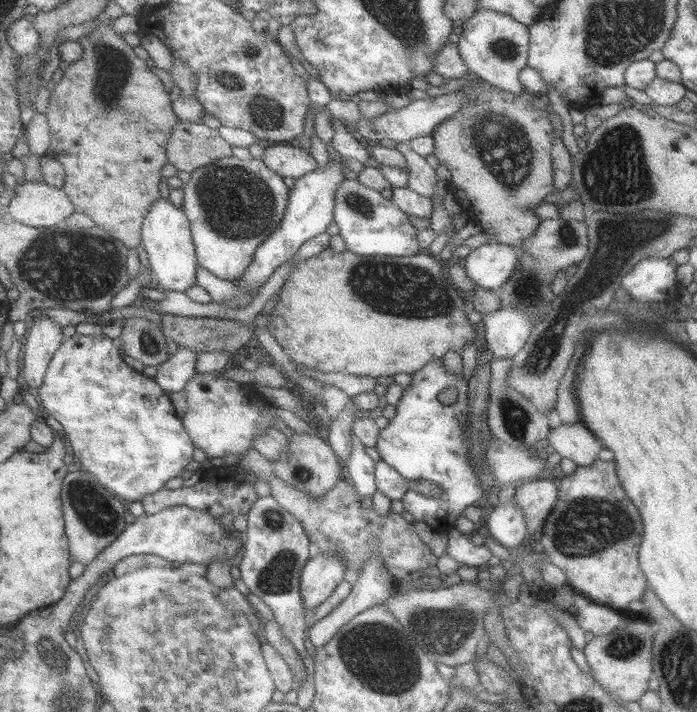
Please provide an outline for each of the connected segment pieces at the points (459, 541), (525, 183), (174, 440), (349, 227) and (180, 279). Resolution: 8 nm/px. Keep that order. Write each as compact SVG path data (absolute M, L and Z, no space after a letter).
M457 527L450 531L448 556L468 567L483 567L492 563L494 552L486 544L476 546L471 540L471 534L461 532Z
M488 82L474 83L466 85L461 91L466 93L468 97L476 99L470 101L460 112L457 112L453 117L445 120L433 134L436 139L435 155L440 160L440 163L446 166L453 175L453 180L449 183L449 190L457 195L460 205L464 209L465 215L473 219L477 224L481 225L485 231L496 232L498 234L498 242L513 245L514 247L523 248L523 242L526 238L534 236L534 231L538 230L538 226L542 224L541 219L538 218L531 210L533 206L544 203L543 200L554 192L554 160L553 160L553 146L555 132L552 130L552 124L548 120L548 110L542 110L540 107L531 105L534 101L534 95L526 89L524 94L516 96L512 92L499 88Z
M76 333L73 337L66 339L60 350L57 352L53 363L50 365L44 386L39 389L43 405L47 412L55 417L64 427L66 431L66 441L70 445L71 452L76 456L76 466L94 474L102 484L106 485L110 491L113 491L122 500L134 502L145 502L145 498L162 492L166 489L166 484L173 478L180 477L186 471L186 466L194 460L194 452L197 445L194 443L193 437L189 434L189 429L185 425L183 417L178 412L177 406L173 401L172 394L169 393L154 377L146 376L144 371L136 370L134 366L130 366L118 349L119 340L114 340L107 335L86 335Z
M346 179L339 184L336 193L335 221L341 230L341 236L346 241L347 248L364 256L414 256L424 252L420 242L420 230L412 224L410 215L400 208L394 199L386 198L382 191L366 186L359 180Z
M170 198L157 200L145 220L143 244L150 258L150 268L163 290L186 292L194 284L198 285L201 261L197 253L197 241L193 236L193 224L185 208L180 208Z

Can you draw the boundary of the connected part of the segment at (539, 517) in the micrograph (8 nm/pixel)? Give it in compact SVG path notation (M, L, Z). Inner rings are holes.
M545 476L528 480L518 490L518 505L525 512L526 528L529 529L530 536L540 538L546 519L557 506L559 491L560 486L556 480Z

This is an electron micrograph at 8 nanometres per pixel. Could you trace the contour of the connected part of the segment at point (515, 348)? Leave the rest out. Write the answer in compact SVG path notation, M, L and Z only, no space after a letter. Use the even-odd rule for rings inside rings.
M506 308L486 314L486 344L494 358L514 358L526 348L533 322L518 308Z

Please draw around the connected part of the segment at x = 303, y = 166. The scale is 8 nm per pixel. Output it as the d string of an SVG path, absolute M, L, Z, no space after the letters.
M288 143L269 146L262 158L274 172L296 180L320 169L319 160L312 151L306 152L304 148Z

